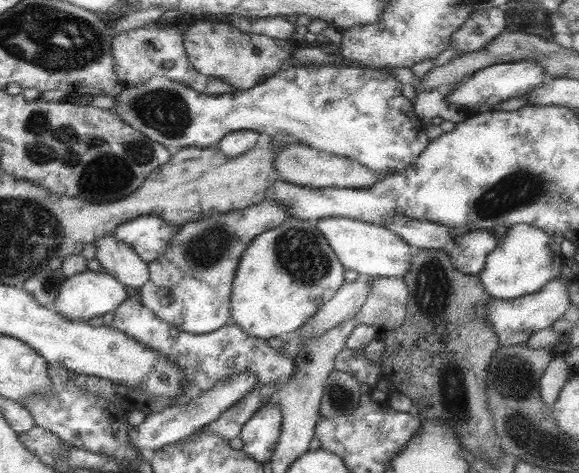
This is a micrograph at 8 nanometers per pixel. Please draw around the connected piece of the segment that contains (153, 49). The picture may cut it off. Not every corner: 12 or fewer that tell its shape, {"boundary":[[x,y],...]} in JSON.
{"boundary":[[173,24],[121,31],[112,54],[119,82],[164,76],[208,95],[231,84],[197,72]]}

